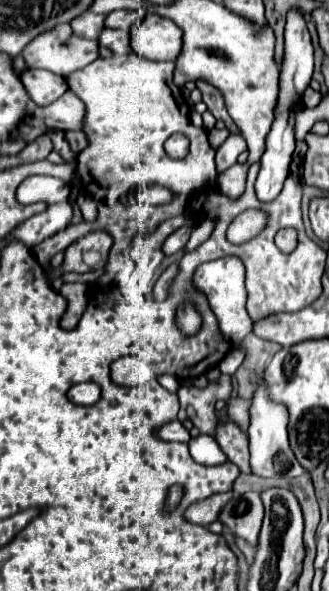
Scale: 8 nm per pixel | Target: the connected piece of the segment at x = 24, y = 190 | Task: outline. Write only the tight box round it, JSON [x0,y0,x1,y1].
[17,176,71,204]

